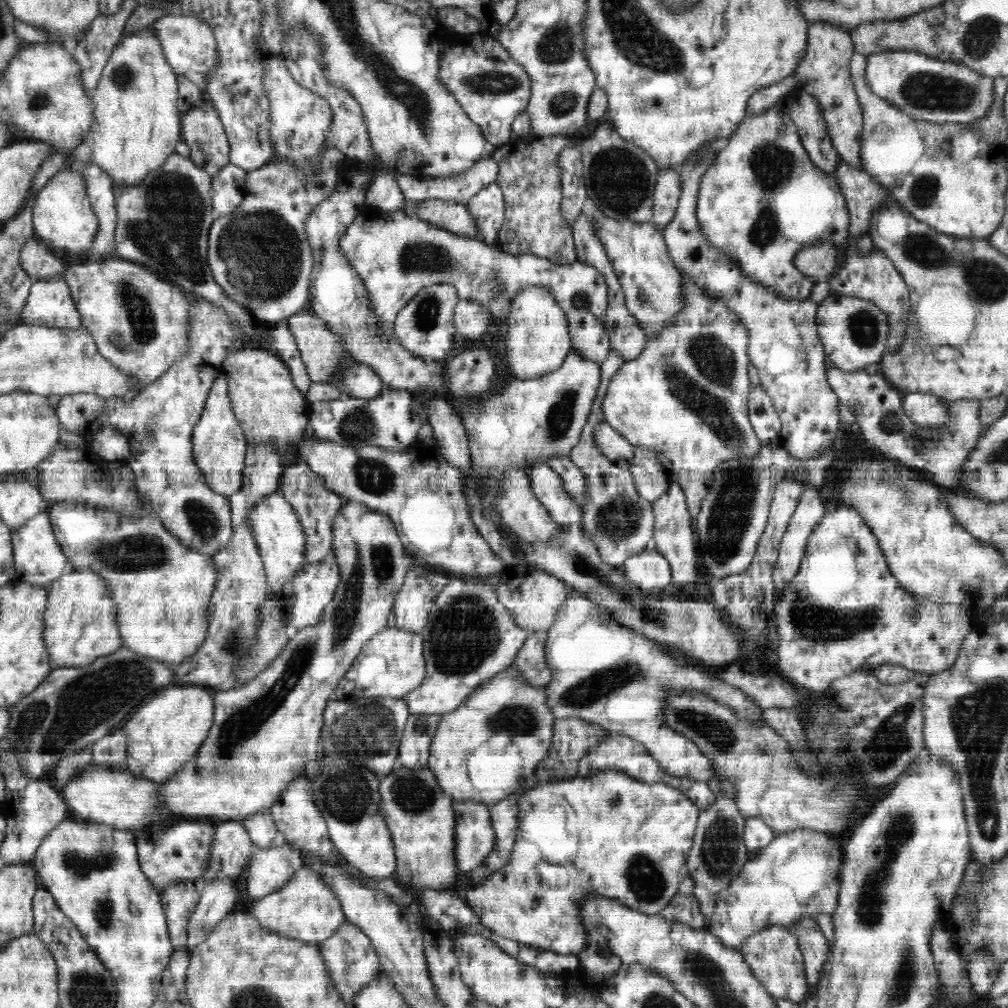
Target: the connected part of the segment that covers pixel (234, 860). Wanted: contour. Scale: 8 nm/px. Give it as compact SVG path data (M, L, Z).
M241 821L218 822L204 882L222 878L236 881L243 868L249 864L254 849L248 831Z

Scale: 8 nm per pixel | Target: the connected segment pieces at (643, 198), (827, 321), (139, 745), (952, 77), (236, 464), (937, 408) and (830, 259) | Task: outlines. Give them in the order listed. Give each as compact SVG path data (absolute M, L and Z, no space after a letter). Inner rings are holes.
M598 125L590 138L581 144L583 181L588 198L603 216L612 220L649 222L653 217L653 200L659 166L640 146L628 141L610 126Z
M831 292L818 305L818 336L829 365L844 373L852 373L866 370L872 363L881 362L887 353L888 317L872 301Z
M175 683L142 703L123 726L127 738L126 770L134 777L159 783L172 778L185 762L194 758L214 720L213 688Z
M913 50L869 54L865 70L874 94L916 120L936 123L972 123L982 118L994 102L994 77L986 77L954 61L940 61Z
M225 374L215 378L202 413L192 435L194 461L198 469L202 471L207 486L217 494L230 498L241 488L248 441L238 425L231 399L228 397Z
M907 394L903 398L903 409L916 424L923 424L934 429L946 427L951 420L948 413L950 402L942 400L934 394Z
M820 242L804 248L794 256L796 269L810 277L814 282L828 280L832 270L837 267L837 248L829 242Z

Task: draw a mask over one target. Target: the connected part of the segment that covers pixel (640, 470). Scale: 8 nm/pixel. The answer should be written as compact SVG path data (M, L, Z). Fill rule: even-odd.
M644 446L633 447L630 471L638 495L652 504L666 494L670 481L676 477L672 463L664 453Z

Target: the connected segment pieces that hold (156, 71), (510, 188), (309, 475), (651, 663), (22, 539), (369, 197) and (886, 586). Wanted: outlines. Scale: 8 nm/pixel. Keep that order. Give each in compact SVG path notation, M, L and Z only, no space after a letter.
M150 25L143 31L123 35L112 51L97 87L92 92L94 122L90 132L69 158L94 163L110 174L116 188L137 185L149 172L159 169L170 154L176 154L176 144L182 141L182 113L178 110L177 74L168 64L156 29Z
M571 135L535 136L532 141L524 141L522 137L517 136L510 138L503 145L498 145L490 156L498 163L499 172L495 181L504 193L505 219L500 227L496 244L500 251L511 255L532 253L560 266L572 264L577 260L572 226L565 222L564 215L560 211L563 194L559 157L564 148L572 146L572 142L574 136Z
M300 461L283 469L282 478L280 480L280 493L294 507L300 525L306 533L306 564L319 563L326 561L332 557L332 522L336 518L336 514L340 512L340 508L348 502L342 496L327 490L324 487L324 479L310 468L308 463Z
M571 589L566 600L560 605L555 621L549 628L544 653L546 653L546 663L552 669L552 680L545 686L546 705L550 707L554 717L557 719L580 718L612 732L613 735L632 737L649 750L648 753L660 763L666 773L680 777L686 783L697 780L700 782L715 780L719 784L721 792L734 799L736 787L734 787L732 779L718 777L714 773L712 761L700 751L700 747L690 741L688 737L676 733L672 727L668 727L666 717L664 717L664 710L668 706L666 698L670 694L697 692L727 706L741 720L749 720L754 724L765 724L764 715L762 715L763 708L758 707L752 701L752 697L742 691L740 687L734 687L722 681L718 677L717 668L713 668L712 672L698 670L696 666L668 655L659 643L613 621L610 612L605 607L574 589Z
M48 511L36 514L24 526L12 530L12 552L16 569L15 583L48 586L69 568L68 557L56 541Z
M377 169L372 177L370 188L366 192L364 200L368 209L380 209L381 211L392 212L404 208L407 200L398 185L397 177L386 174Z
M848 505L834 506L812 530L804 558L796 576L779 595L774 606L774 626L778 632L778 670L792 683L823 692L832 680L852 674L858 668L878 668L884 664L904 666L916 673L937 673L955 664L958 650L975 625L969 612L959 604L938 604L914 596L890 573L876 535L864 517Z

